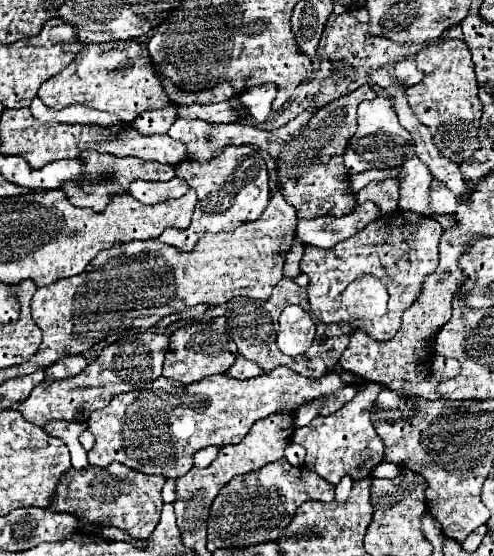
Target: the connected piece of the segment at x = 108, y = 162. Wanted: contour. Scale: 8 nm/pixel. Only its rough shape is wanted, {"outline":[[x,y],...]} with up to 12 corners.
{"outline":[[82,152],[84,182],[68,182],[74,206],[104,210],[128,182],[170,180],[174,166]]}

